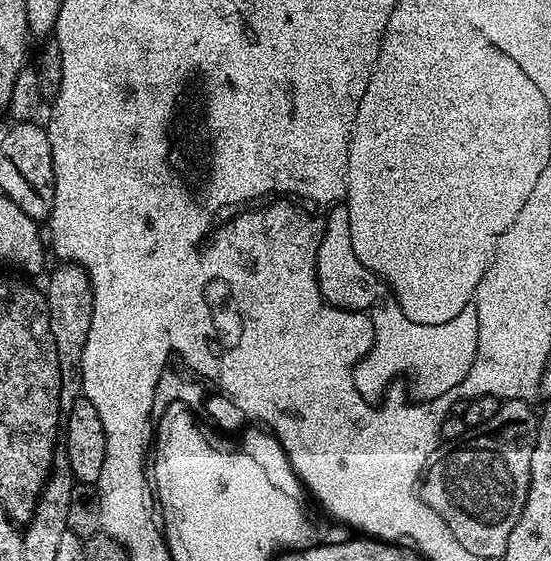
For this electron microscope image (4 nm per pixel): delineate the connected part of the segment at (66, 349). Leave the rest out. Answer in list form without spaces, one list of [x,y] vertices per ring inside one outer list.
[[[75,264],[57,265],[57,270],[52,275],[49,273],[46,297],[48,311],[50,312],[50,328],[54,336],[54,344],[58,348],[60,372],[65,375],[60,385],[60,409],[67,412],[81,397],[82,387],[79,377],[75,375],[80,368],[82,348],[86,348],[86,336],[90,332],[90,316],[92,315],[92,281],[84,267]]]

